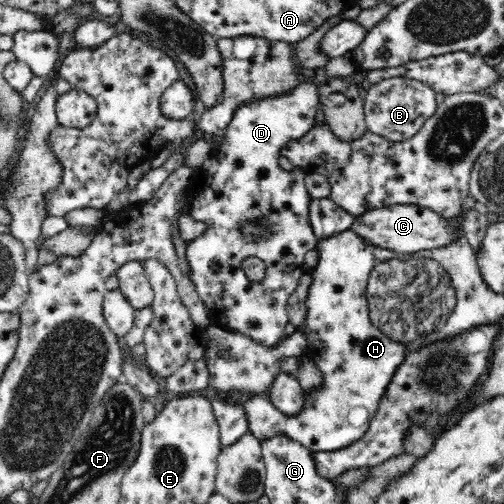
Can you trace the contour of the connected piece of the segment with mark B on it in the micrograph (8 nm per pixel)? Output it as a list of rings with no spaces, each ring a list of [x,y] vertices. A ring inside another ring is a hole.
[[[389,78],[375,85],[367,85],[364,91],[364,118],[367,131],[392,142],[404,142],[413,138],[436,112],[436,91],[426,83],[409,78]]]

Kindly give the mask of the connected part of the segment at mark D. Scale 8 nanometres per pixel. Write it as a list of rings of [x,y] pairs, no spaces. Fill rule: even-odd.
[[[302,83],[283,95],[242,105],[232,117],[224,144],[216,147],[213,156],[200,168],[193,170],[184,190],[193,220],[206,224],[206,230],[186,245],[186,252],[192,269],[189,277],[206,305],[209,324],[242,333],[267,347],[274,347],[284,336],[284,328],[289,323],[288,299],[306,273],[305,254],[311,252],[317,242],[309,221],[312,197],[304,184],[307,172],[302,168],[286,171],[278,165],[278,158],[286,144],[301,140],[316,126],[318,106],[317,86],[313,83]],[[246,257],[264,260],[266,277],[262,283],[250,285],[243,272]]]

